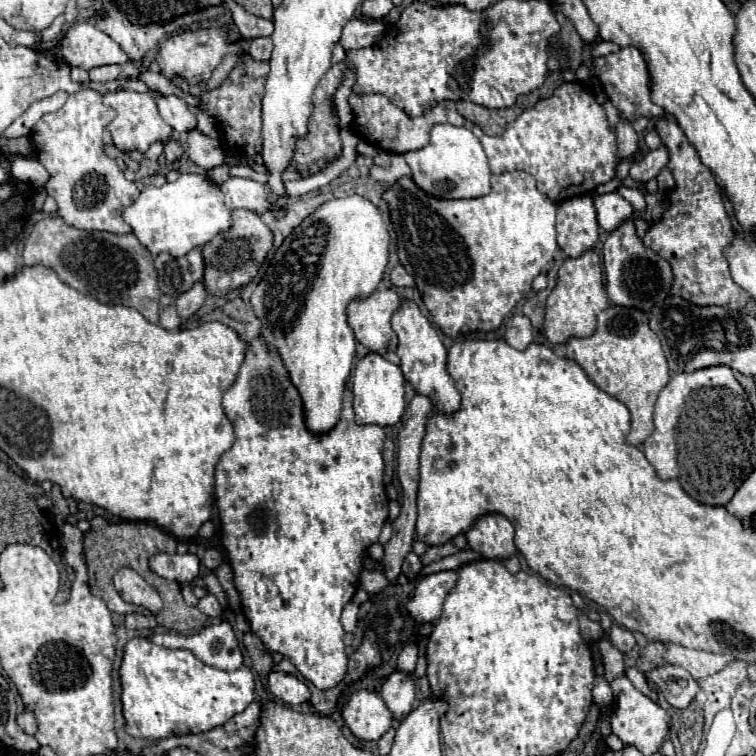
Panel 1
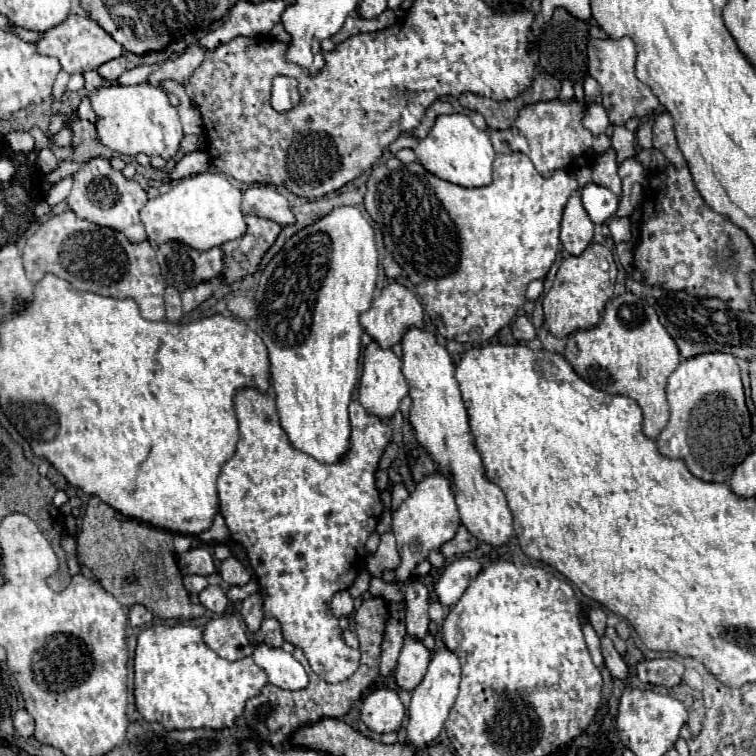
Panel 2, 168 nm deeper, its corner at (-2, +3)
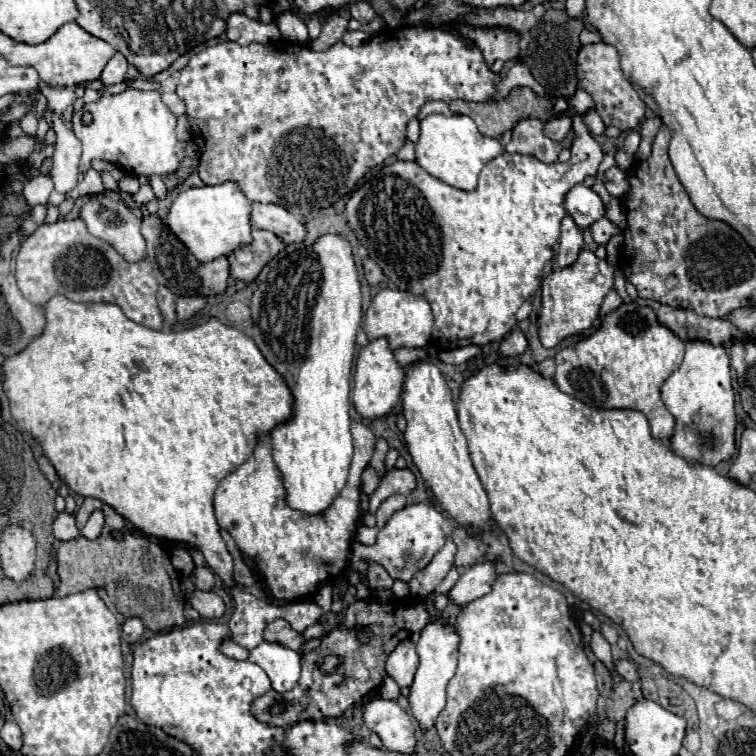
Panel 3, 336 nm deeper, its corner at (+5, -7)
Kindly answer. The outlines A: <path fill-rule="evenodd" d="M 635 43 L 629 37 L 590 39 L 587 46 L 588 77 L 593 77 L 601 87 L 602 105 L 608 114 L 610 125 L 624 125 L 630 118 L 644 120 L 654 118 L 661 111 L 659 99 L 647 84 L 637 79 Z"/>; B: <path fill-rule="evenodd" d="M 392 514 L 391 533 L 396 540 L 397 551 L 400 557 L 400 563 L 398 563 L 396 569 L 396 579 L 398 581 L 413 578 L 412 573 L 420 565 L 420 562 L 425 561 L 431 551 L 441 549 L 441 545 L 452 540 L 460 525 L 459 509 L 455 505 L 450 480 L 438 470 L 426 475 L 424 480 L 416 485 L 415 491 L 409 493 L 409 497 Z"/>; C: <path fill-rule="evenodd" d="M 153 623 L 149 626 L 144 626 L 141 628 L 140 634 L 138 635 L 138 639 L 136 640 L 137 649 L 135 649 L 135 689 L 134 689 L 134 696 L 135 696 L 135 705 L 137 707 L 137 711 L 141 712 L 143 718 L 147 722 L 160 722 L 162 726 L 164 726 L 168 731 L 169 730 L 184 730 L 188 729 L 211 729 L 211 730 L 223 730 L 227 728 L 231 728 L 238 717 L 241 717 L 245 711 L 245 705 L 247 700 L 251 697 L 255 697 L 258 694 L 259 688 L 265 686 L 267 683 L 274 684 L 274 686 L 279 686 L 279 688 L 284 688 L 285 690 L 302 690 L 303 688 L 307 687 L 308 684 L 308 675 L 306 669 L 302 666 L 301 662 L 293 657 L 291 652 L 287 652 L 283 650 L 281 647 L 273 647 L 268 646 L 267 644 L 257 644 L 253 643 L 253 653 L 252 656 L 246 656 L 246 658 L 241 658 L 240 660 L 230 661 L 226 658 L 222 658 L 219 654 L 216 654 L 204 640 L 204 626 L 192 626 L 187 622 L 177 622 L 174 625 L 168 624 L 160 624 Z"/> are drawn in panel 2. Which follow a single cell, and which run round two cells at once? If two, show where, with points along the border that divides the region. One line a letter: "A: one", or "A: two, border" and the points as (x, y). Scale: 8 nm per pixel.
A: one
B: one
C: two, border (252, 656), (252, 659), (266, 673), (268, 682)

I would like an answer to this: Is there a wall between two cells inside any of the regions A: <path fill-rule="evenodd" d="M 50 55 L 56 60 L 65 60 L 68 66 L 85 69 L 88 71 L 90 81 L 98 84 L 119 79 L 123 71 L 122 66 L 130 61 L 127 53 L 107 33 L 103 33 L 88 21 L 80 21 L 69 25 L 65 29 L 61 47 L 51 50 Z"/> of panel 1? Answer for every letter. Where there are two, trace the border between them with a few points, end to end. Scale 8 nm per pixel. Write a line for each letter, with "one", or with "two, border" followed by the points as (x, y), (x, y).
A: two, border (121, 66), (119, 64), (104, 64), (95, 66), (88, 72)

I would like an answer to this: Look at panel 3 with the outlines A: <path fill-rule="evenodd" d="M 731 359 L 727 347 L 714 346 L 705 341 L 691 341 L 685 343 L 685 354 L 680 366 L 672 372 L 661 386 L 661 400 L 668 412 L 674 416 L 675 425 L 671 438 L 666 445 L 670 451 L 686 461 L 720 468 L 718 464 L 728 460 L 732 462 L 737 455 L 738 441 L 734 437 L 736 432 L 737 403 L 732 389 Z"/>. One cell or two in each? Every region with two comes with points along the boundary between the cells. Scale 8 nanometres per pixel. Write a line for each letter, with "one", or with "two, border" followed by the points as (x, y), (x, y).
A: one

